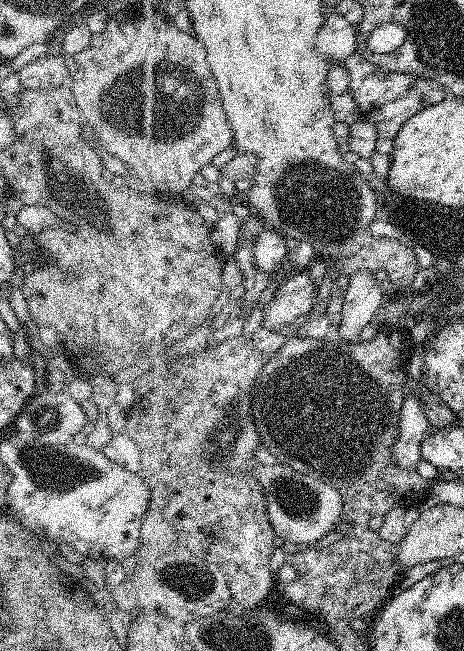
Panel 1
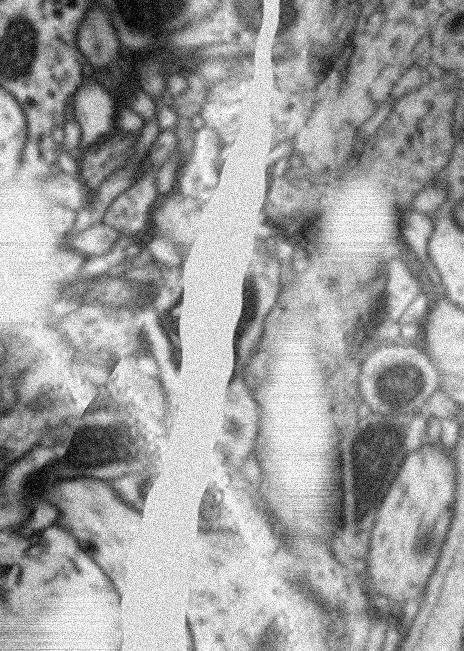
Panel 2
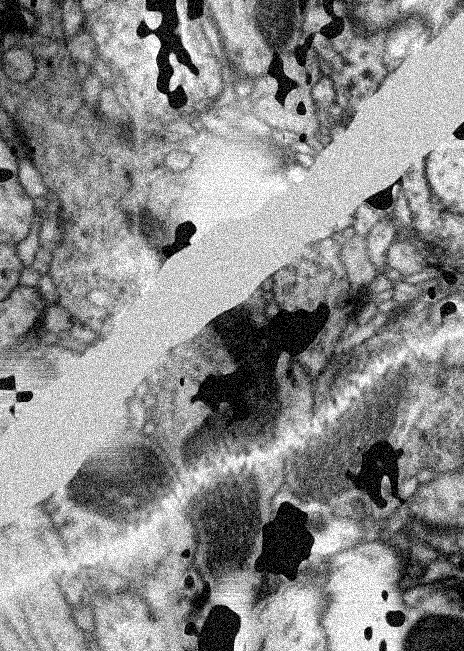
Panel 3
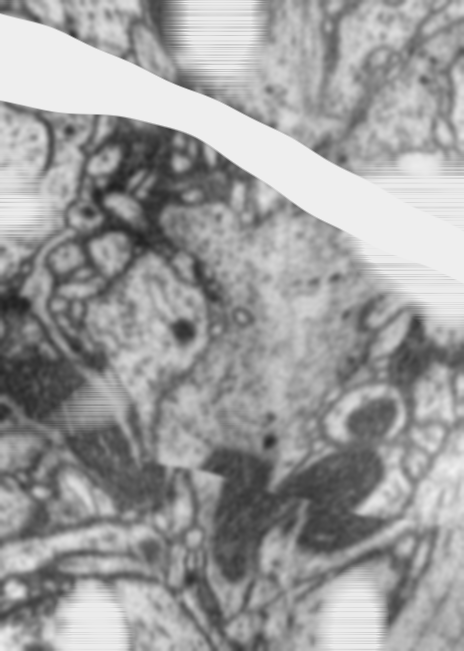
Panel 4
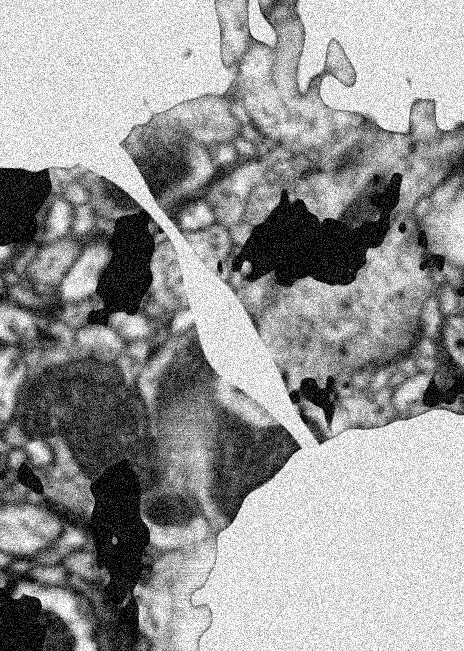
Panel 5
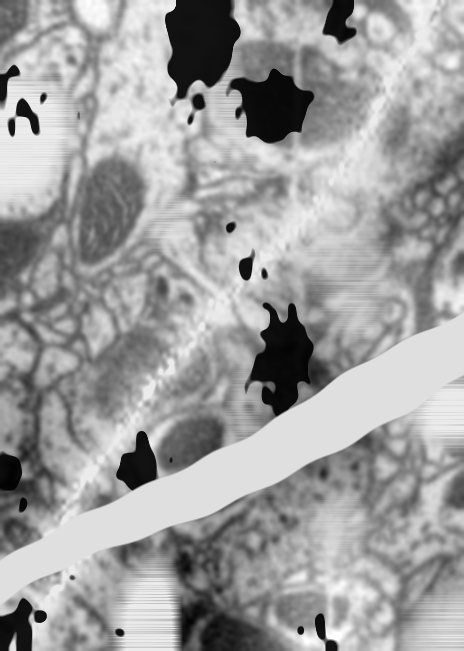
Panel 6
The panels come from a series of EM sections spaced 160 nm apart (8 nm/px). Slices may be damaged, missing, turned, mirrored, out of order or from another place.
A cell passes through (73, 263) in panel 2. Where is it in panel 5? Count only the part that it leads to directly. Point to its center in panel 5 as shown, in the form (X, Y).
(50, 263)

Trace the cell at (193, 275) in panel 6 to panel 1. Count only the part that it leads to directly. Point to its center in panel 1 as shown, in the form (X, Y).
(270, 251)

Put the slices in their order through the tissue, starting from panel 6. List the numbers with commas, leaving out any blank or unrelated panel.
6, 1, 5, 3, 4, 2

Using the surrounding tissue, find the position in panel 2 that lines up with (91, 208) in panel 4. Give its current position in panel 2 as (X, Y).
(66, 216)

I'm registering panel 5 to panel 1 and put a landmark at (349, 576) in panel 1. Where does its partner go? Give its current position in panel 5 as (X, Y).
(147, 575)

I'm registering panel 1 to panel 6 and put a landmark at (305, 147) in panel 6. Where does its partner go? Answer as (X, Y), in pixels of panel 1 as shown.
(137, 156)

